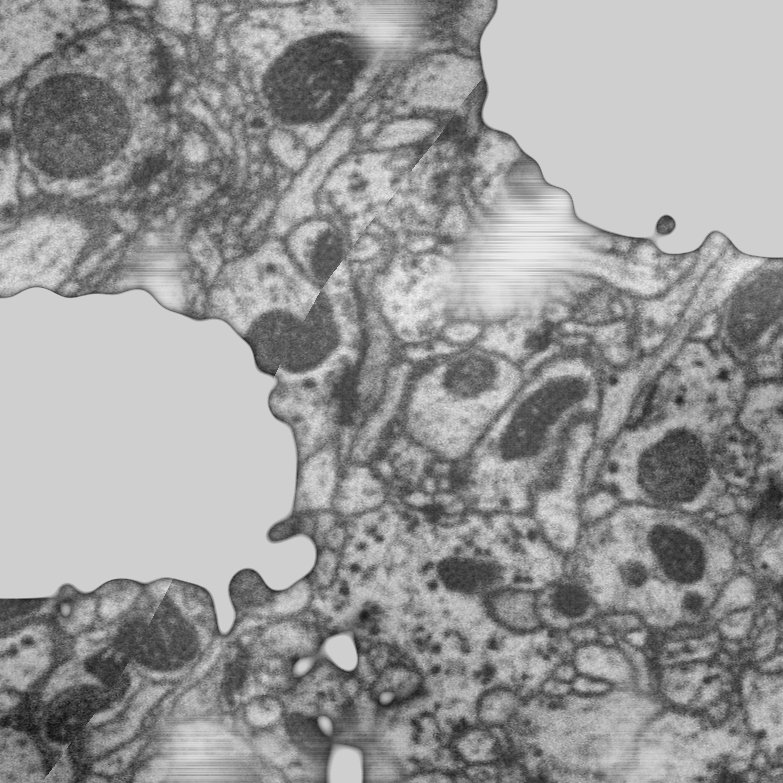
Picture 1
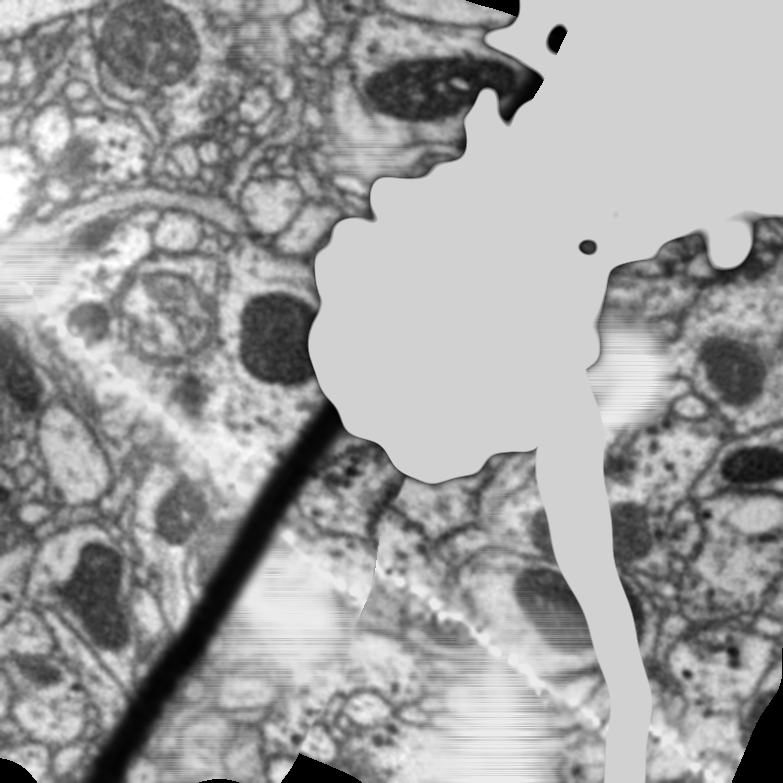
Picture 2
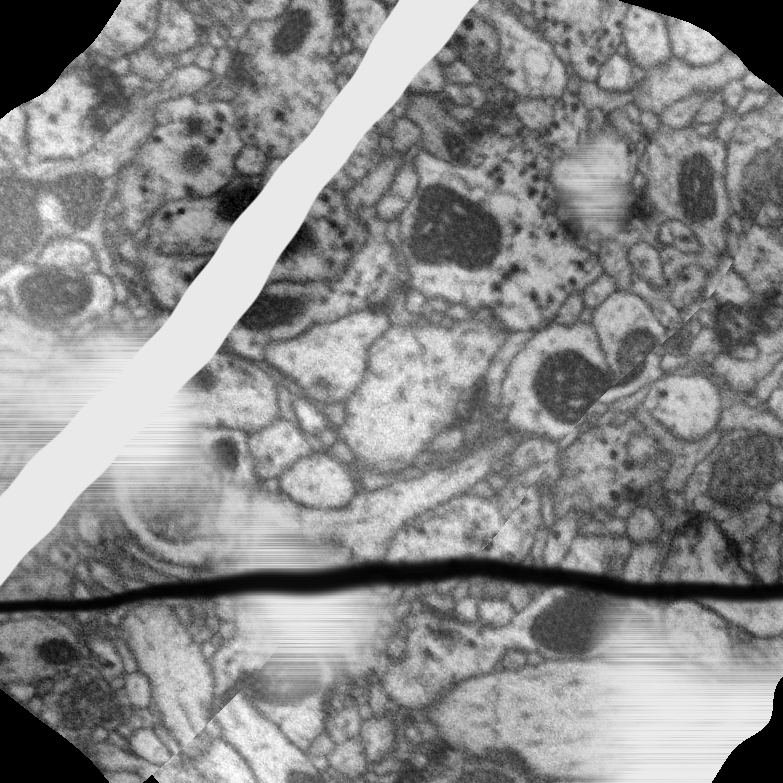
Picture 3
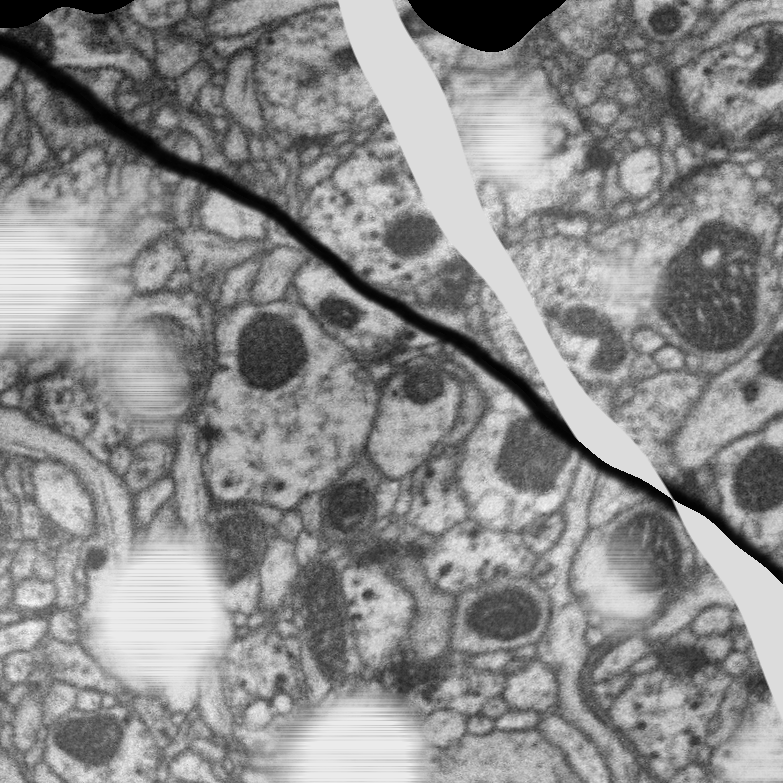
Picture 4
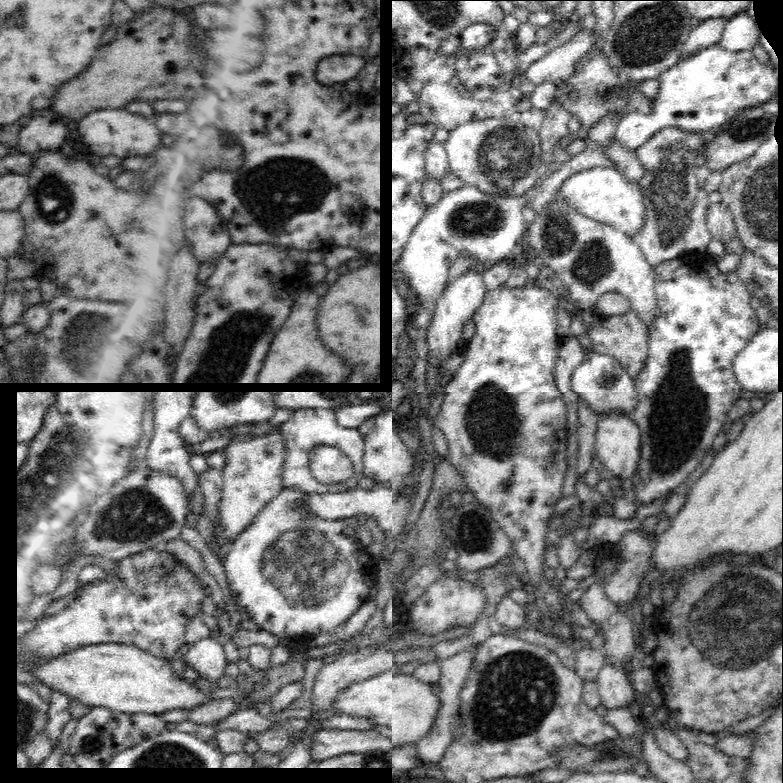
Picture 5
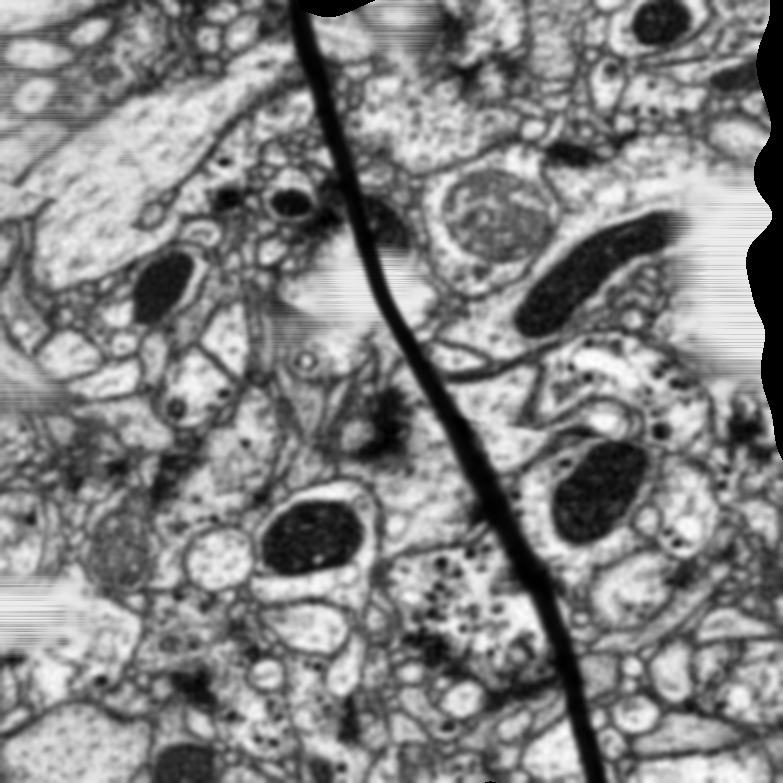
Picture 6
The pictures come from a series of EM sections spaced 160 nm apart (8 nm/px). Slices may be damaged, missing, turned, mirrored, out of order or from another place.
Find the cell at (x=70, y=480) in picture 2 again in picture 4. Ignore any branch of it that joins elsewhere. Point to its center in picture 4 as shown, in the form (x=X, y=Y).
(x=58, y=493)

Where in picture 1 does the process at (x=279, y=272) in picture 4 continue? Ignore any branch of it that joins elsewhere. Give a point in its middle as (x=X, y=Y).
(x=320, y=250)

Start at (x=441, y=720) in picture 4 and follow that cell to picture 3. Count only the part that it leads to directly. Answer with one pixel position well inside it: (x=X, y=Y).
(x=537, y=114)

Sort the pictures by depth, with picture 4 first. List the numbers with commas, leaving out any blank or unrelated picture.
4, 2, 1, 5, 3, 6

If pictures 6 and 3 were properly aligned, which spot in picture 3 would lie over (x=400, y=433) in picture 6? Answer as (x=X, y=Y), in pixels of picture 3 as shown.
(x=455, y=431)

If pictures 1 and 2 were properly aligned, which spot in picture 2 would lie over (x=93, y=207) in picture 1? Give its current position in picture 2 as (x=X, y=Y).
(x=145, y=130)

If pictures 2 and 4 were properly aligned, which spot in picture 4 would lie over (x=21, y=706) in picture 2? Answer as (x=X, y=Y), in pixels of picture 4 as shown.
(x=92, y=773)

